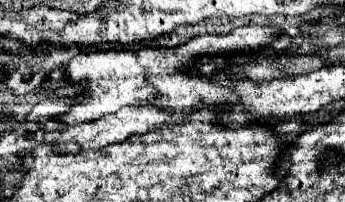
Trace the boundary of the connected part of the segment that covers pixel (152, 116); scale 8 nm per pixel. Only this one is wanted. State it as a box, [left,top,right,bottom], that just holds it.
[38,106,186,152]

